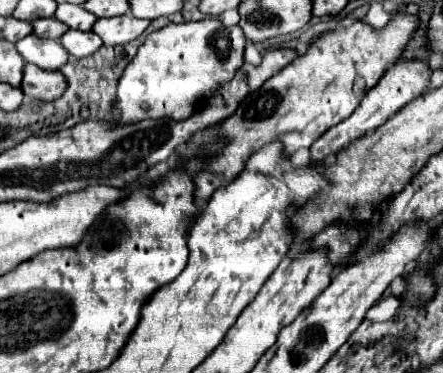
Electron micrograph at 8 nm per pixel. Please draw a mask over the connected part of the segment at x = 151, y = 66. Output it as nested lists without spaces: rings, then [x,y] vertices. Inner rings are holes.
[[[207,17],[195,23],[169,23],[163,29],[151,33],[139,47],[135,59],[125,67],[119,85],[115,109],[119,111],[115,123],[129,125],[143,119],[187,119],[207,99],[217,91],[221,83],[235,77],[237,69],[243,65],[245,35],[235,27],[223,27],[219,19]],[[229,33],[229,43],[217,43]]]

